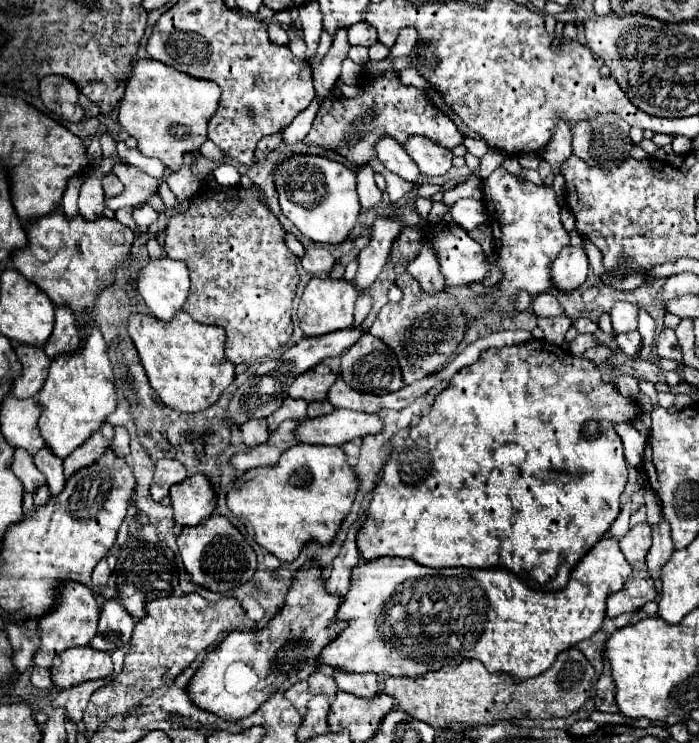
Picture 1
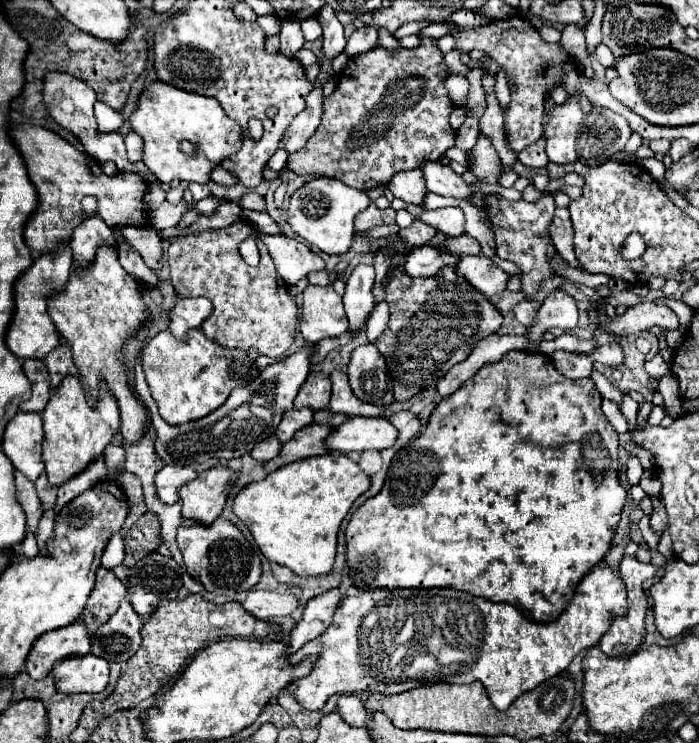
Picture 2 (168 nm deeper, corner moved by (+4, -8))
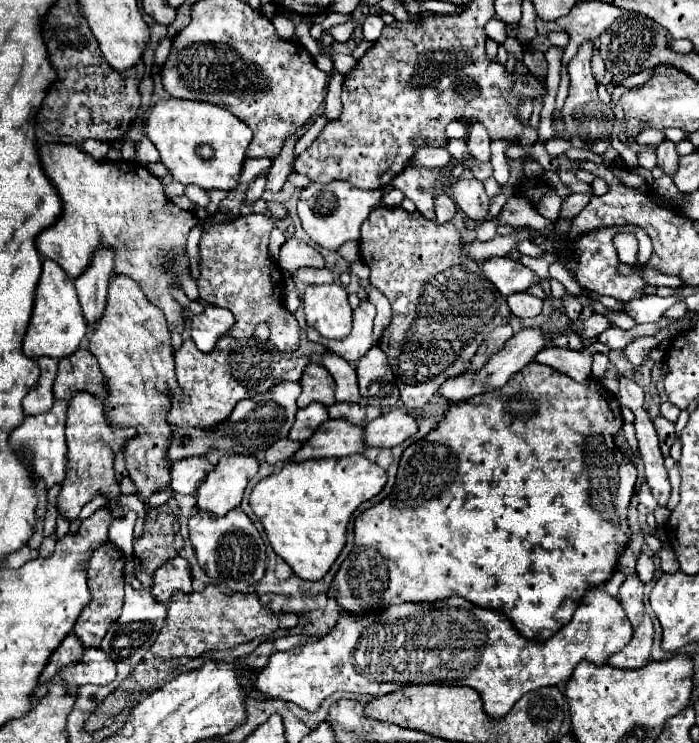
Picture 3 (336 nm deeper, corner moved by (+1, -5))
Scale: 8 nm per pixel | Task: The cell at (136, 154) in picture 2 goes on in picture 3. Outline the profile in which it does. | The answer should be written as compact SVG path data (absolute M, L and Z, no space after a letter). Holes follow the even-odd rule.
M143 134L141 142L137 144L137 160L143 162L143 164L149 164L149 162L161 162L159 150L153 146L153 142L149 140L147 134Z

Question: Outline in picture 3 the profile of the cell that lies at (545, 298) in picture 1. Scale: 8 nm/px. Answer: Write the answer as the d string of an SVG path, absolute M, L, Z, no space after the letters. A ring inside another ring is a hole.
M527 292L511 294L511 296L507 296L507 302L509 302L513 316L517 316L521 320L541 314L541 308L543 308L543 300L533 294L527 294Z

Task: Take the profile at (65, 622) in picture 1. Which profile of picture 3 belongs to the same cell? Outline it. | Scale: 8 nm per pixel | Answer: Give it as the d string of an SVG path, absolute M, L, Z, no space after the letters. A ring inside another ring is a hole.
M69 634L69 636L61 642L61 646L51 654L51 660L47 662L47 666L45 666L39 682L49 682L61 668L79 662L79 656L83 656L83 650L85 650L83 644L79 644L79 642L75 640L75 636Z

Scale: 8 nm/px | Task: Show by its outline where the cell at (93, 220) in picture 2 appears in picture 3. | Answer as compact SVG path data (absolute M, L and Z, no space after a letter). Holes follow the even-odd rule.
M103 250L95 252L91 266L85 274L75 280L75 290L87 324L93 328L103 316L107 304L107 286L113 272L113 252Z

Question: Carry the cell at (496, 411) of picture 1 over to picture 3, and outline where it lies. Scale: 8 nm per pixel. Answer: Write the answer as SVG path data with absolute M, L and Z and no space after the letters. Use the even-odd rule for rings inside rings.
M535 362L527 364L523 370L519 370L511 378L517 378L517 384L515 380L509 380L509 384L503 388L503 394L505 394L503 398L507 398L507 402L513 400L513 396L517 400L517 406L513 400L511 412L507 406L499 406L499 408L497 406L491 408L485 404L471 406L469 402L451 404L449 412L439 422L439 426L433 432L429 432L423 440L417 440L403 452L393 492L381 504L375 504L373 508L365 510L355 520L355 548L351 550L347 560L341 564L327 592L329 598L339 600L337 604L343 612L361 616L369 612L381 612L391 604L437 602L449 596L461 596L479 608L499 610L505 616L511 616L513 626L527 640L545 642L571 620L585 592L597 586L603 586L611 578L619 562L619 556L623 554L631 538L631 528L621 514L627 514L629 502L635 492L635 482L637 482L635 464L629 458L625 458L613 442L613 436L621 430L619 402L615 400L615 394L605 390L599 380L587 380L579 384L557 370L543 364L535 364Z

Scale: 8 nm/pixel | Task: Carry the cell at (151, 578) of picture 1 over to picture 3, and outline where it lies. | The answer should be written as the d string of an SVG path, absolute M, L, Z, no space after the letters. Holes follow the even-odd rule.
M177 556L175 560L163 564L159 572L155 572L155 586L151 586L151 592L159 602L169 602L177 590L191 592L191 584L191 566L185 558Z

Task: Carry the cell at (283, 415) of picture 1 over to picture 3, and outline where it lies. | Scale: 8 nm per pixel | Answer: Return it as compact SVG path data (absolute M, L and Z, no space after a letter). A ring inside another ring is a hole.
M313 402L309 404L307 408L303 410L297 410L297 420L289 432L289 438L291 440L299 440L299 442L305 442L313 436L313 432L329 418L327 414L327 406L319 404L319 402Z

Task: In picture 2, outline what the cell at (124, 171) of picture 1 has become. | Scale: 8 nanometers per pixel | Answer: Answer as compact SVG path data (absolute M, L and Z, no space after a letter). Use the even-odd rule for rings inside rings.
M16 125L10 129L10 139L16 141L14 145L18 147L18 151L22 153L22 159L26 163L26 169L28 169L28 177L30 181L34 183L36 187L36 193L38 193L38 207L36 211L30 215L26 227L24 227L24 241L30 249L34 251L56 251L60 247L60 243L66 243L70 241L72 237L72 227L76 227L76 223L80 223L80 219L84 217L84 211L82 211L82 197L86 195L94 195L98 199L98 215L106 221L108 227L122 227L122 225L144 225L144 221L136 221L134 217L134 211L136 211L136 205L142 203L142 197L148 189L148 183L136 175L136 173L116 173L112 177L104 175L100 163L96 163L94 159L90 159L86 153L80 153L74 145L70 145L68 141L64 141L60 135L44 129L44 127L32 127L32 125Z

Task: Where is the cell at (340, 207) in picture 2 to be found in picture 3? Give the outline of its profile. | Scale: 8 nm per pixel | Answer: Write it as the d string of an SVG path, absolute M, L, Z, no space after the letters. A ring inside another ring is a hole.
M313 182L301 190L297 210L303 230L311 236L311 240L327 250L337 250L347 240L359 240L359 228L363 220L381 206L381 196L381 190L359 190L351 182Z

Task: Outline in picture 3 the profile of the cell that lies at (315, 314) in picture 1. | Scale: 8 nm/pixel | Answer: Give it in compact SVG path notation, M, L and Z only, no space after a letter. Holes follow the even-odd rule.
M339 284L307 286L303 294L307 324L325 338L345 338L351 334L351 306L347 292Z

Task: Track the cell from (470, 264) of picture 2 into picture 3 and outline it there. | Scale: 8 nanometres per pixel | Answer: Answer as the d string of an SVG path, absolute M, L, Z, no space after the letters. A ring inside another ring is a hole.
M489 258L481 264L483 274L495 284L495 288L503 294L515 294L515 292L527 292L531 286L541 284L541 278L525 268L519 260L511 258Z

